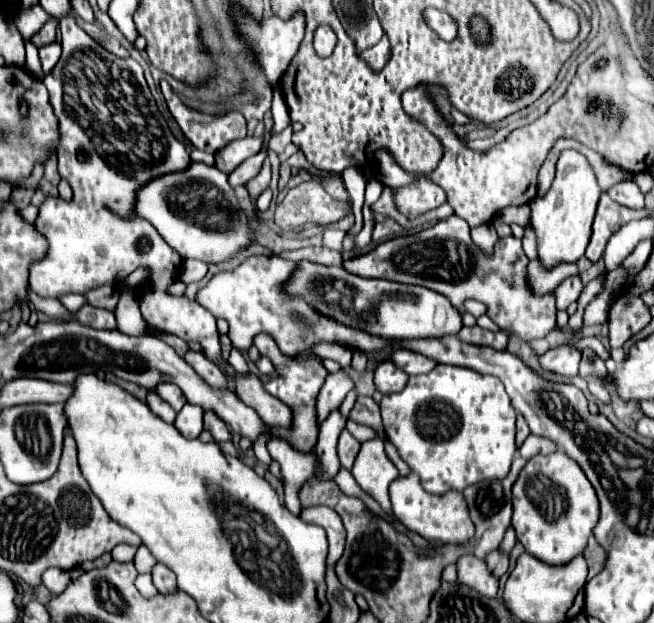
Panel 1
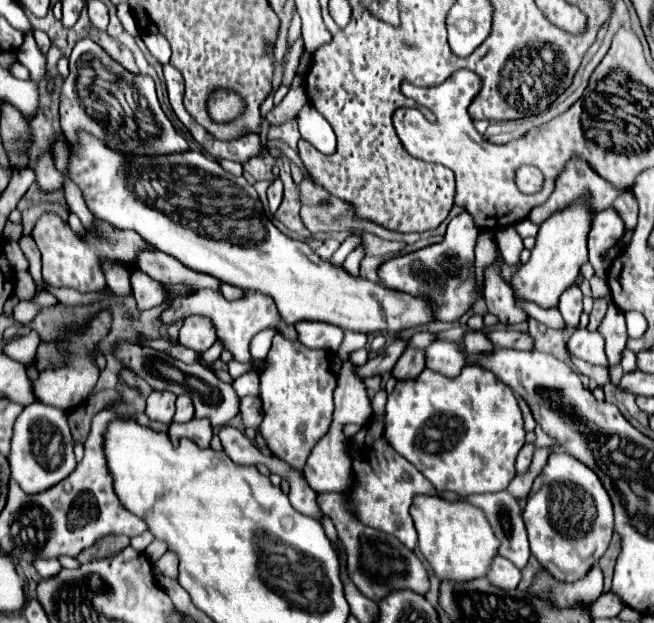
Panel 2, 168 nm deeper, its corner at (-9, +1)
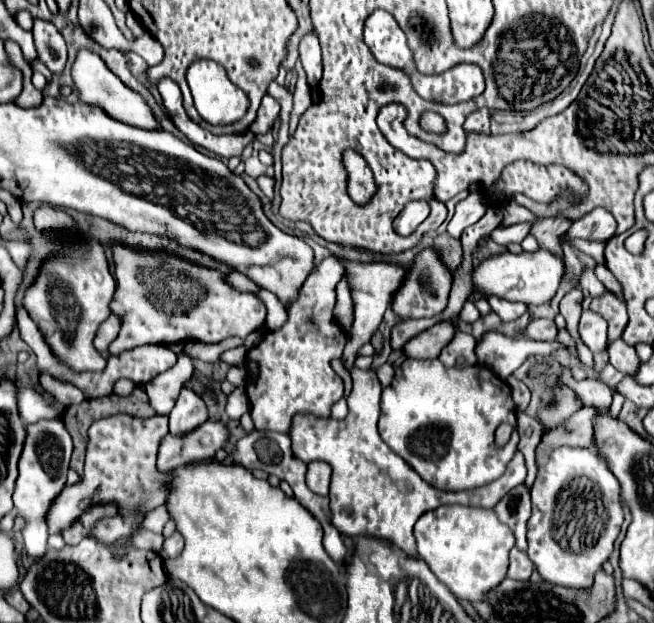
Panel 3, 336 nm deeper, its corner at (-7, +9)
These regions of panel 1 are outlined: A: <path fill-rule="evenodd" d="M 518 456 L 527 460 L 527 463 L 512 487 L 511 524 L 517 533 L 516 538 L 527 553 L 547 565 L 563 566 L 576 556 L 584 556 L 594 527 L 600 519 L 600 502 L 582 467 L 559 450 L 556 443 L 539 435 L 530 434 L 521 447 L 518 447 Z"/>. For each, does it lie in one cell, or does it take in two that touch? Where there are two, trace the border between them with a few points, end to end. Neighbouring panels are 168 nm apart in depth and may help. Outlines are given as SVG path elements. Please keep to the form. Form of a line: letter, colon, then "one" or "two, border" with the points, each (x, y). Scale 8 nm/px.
A: two, border (558, 450), (544, 455), (537, 454), (527, 460)

